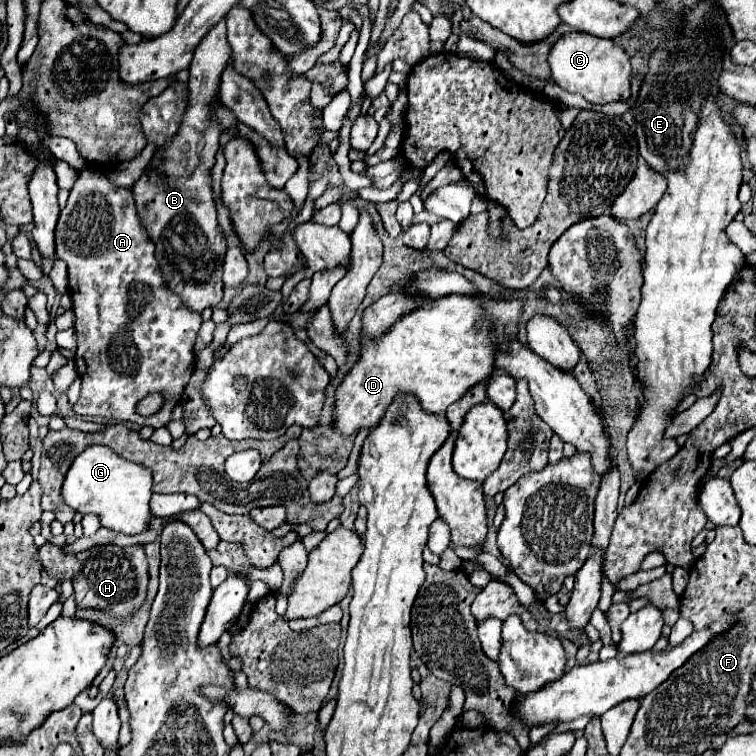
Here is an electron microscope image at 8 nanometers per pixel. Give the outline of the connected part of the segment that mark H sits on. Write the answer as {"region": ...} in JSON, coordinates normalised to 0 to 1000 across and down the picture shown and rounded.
{"region":[[[60,718],[49,726],[49,742],[75,771],[83,771],[86,766],[97,771],[99,798],[107,806],[134,806],[155,819],[168,819],[181,811],[192,795],[197,758],[189,721],[128,721],[107,734],[86,734],[81,724]]]}

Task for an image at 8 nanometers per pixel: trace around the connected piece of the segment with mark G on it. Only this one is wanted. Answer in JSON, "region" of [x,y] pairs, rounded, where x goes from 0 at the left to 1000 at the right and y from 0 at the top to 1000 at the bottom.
{"region":[[[123,589],[115,591],[99,610],[91,626],[86,628],[83,639],[83,660],[86,665],[107,679],[107,681],[128,681],[134,694],[163,705],[163,708],[184,708],[197,700],[200,692],[200,673],[197,663],[202,655],[202,628],[194,618],[160,607],[149,602],[144,591]]]}

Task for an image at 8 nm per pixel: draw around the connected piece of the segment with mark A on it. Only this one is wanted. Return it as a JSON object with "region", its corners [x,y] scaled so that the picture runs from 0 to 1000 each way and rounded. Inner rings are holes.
{"region":[[[110,224],[104,226],[104,234],[91,255],[91,266],[86,271],[86,276],[81,279],[78,284],[78,295],[75,295],[75,311],[73,311],[73,321],[75,321],[75,340],[78,343],[86,343],[86,348],[91,351],[91,388],[94,388],[94,396],[97,396],[97,414],[99,414],[99,440],[102,440],[102,464],[99,464],[99,483],[102,483],[102,493],[110,504],[107,509],[107,520],[104,520],[104,528],[102,533],[97,536],[97,544],[102,549],[120,549],[120,552],[136,552],[144,557],[173,557],[173,560],[181,560],[187,565],[202,565],[202,567],[210,567],[210,565],[221,565],[221,560],[226,557],[226,546],[229,546],[229,538],[239,530],[242,525],[242,515],[253,499],[253,491],[258,488],[258,470],[255,470],[255,459],[258,459],[258,446],[261,446],[261,438],[266,433],[266,414],[258,414],[253,411],[250,406],[242,403],[239,393],[234,388],[229,388],[216,364],[213,364],[213,356],[210,356],[210,348],[205,343],[205,324],[200,321],[184,284],[181,284],[181,274],[179,274],[179,266],[176,266],[176,255],[173,250],[163,250],[163,247],[155,247],[149,245],[139,231],[128,229],[128,226],[120,226],[120,224]],[[205,517],[213,517],[218,522],[218,536],[216,541],[202,549],[202,552],[187,552],[179,546],[179,538],[184,533],[187,525],[197,522],[197,520],[205,520]]]}

